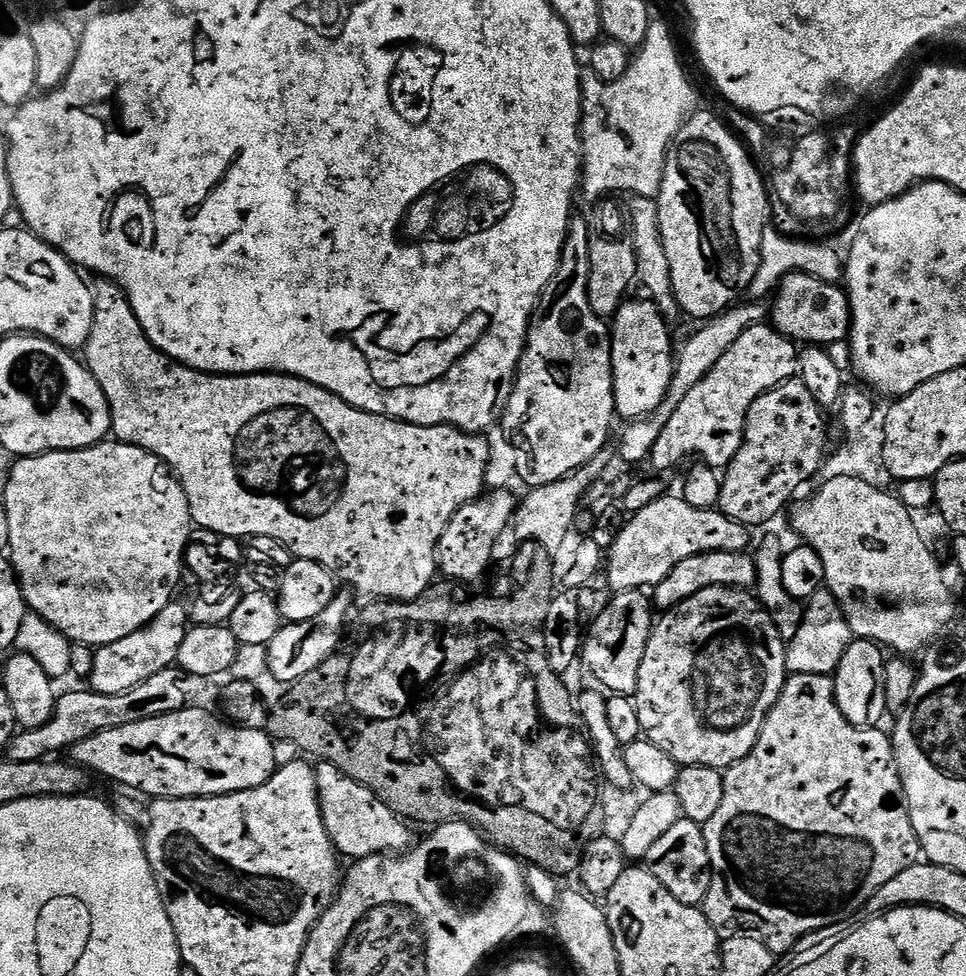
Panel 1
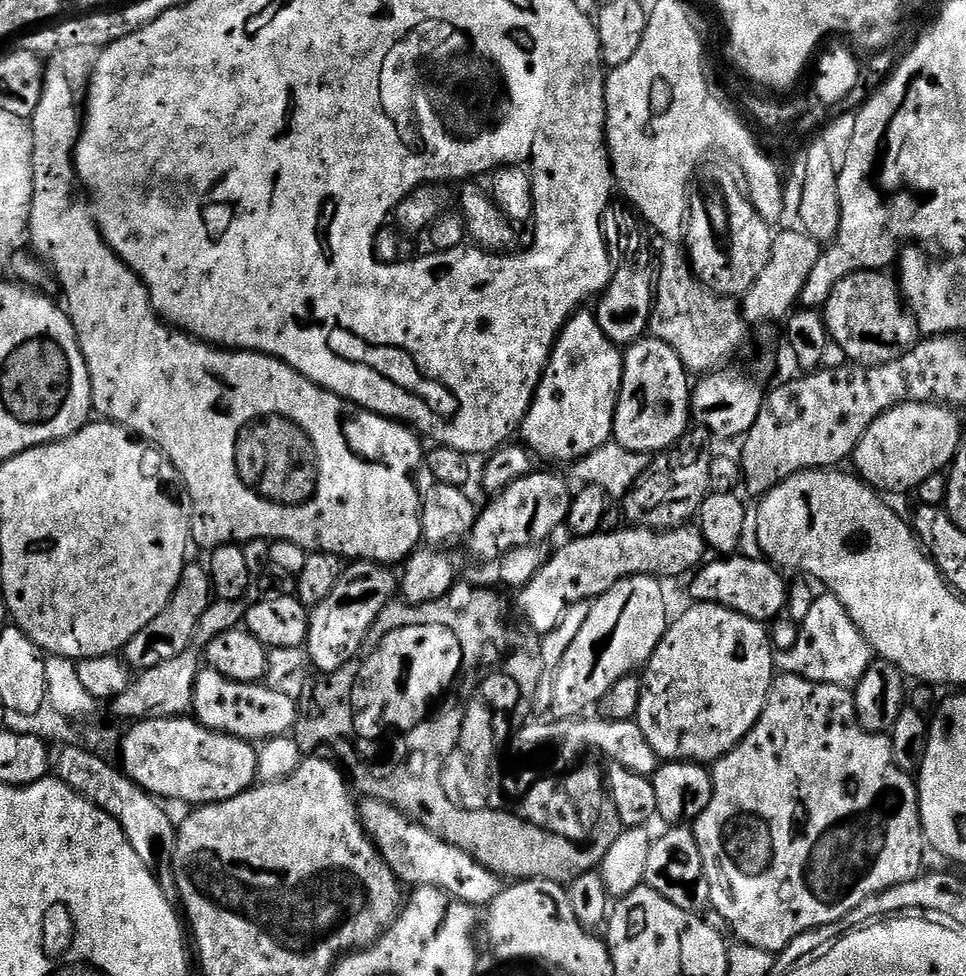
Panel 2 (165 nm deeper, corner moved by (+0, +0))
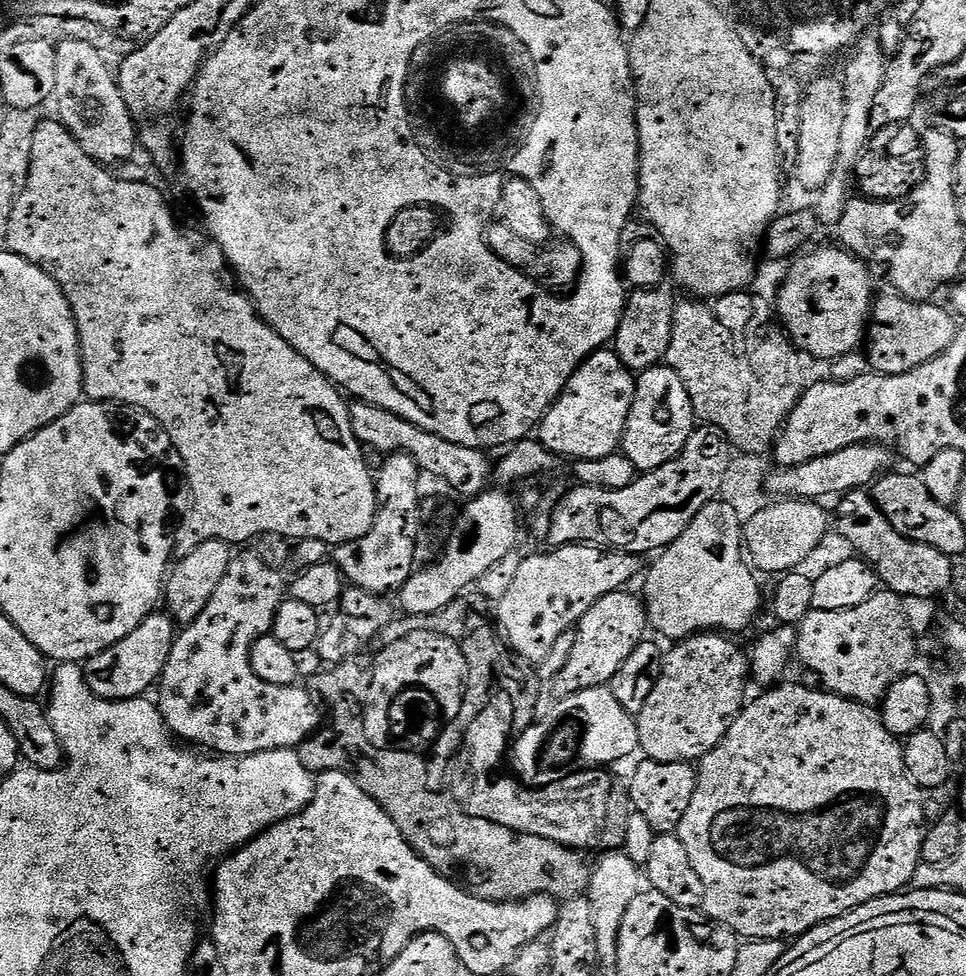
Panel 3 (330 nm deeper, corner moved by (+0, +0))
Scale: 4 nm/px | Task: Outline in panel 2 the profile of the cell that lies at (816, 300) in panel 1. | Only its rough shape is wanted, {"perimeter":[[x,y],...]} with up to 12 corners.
{"perimeter":[[884,270],[835,284],[822,315],[853,365],[889,364],[921,339]]}

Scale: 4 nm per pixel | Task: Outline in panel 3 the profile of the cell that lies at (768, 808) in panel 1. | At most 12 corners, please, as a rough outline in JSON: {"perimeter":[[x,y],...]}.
{"perimeter":[[784,683],[698,762],[704,915],[799,938],[912,884],[873,705]]}

